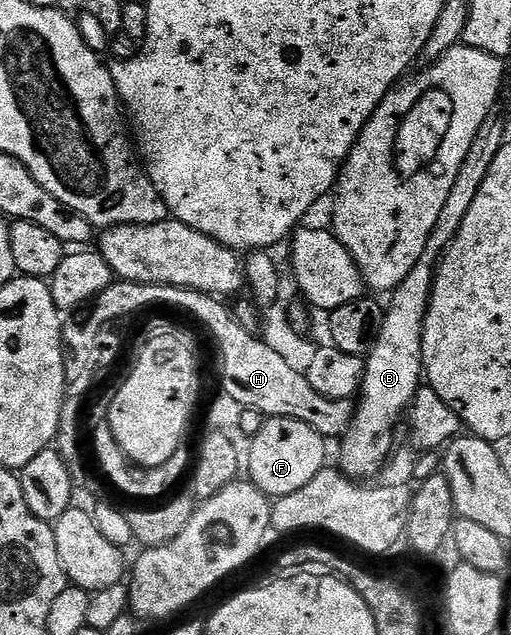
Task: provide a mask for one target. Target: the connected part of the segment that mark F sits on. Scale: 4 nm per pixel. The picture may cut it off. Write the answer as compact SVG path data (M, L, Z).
M295 418L266 419L265 425L248 441L249 473L248 479L262 494L270 498L280 498L287 494L295 494L295 490L303 490L315 474L319 474L327 466L325 460L326 437L319 435L307 422L299 422Z

